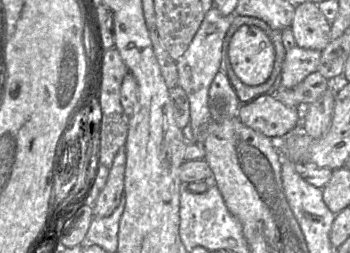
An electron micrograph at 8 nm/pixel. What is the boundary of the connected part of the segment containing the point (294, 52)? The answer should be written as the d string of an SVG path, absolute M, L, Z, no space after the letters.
M295 45L286 51L280 72L281 86L293 89L309 74L316 72L321 58L321 51L304 49Z

